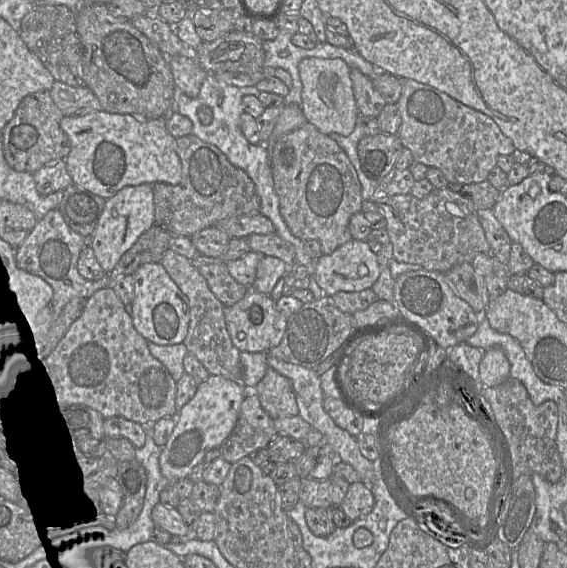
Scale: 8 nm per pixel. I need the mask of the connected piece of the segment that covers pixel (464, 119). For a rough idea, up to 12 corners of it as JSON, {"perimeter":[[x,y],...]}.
{"perimeter":[[400,78],[397,135],[449,183],[515,150],[488,115]]}

